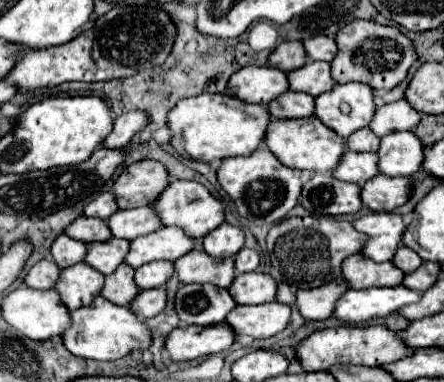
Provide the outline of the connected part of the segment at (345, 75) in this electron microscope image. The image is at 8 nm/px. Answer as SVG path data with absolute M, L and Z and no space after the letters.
M352 21L338 35L338 53L332 61L332 77L336 83L358 81L370 85L374 91L388 91L402 83L410 65L416 61L416 51L410 55L410 39L398 27L378 25L376 21Z

